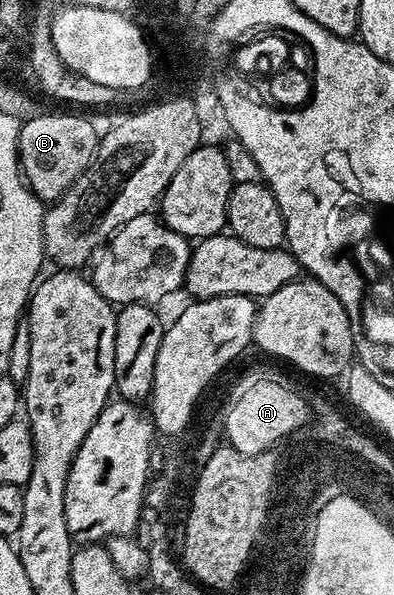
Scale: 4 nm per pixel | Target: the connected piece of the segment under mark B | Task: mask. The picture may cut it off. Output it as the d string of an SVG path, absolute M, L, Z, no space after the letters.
M43 114L24 121L19 128L19 165L23 177L40 202L56 202L77 181L93 160L101 134L79 114Z

